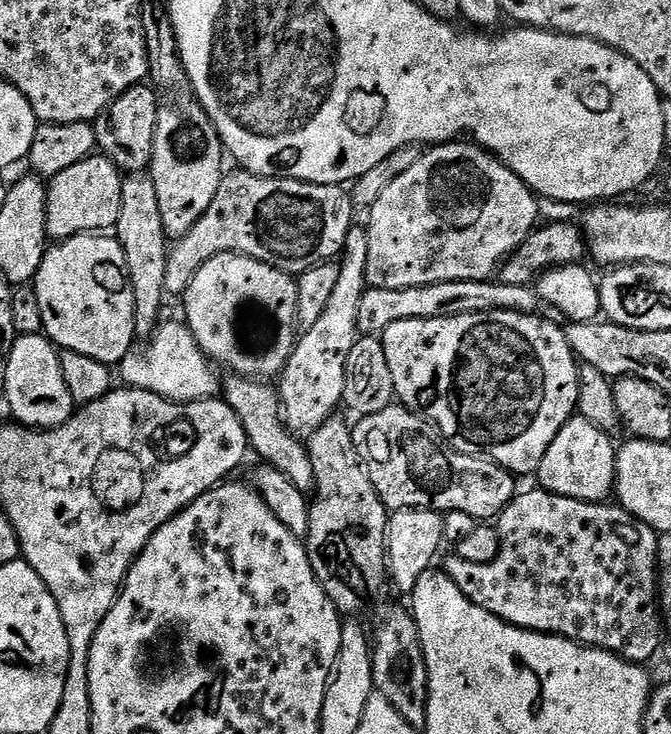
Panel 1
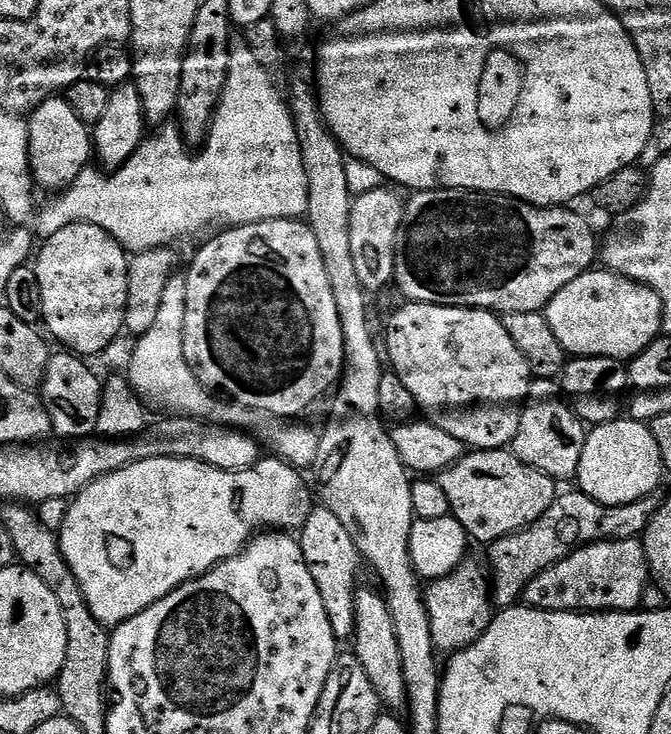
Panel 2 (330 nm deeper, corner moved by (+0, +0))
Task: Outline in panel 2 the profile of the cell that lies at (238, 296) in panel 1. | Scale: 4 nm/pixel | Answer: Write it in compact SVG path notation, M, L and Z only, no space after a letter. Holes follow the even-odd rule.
M297 218L242 224L238 228L229 228L216 235L220 236L214 237L209 244L204 244L197 250L196 257L193 258L192 265L189 266L184 276L186 282L186 322L184 323L186 362L198 378L200 385L213 394L219 394L247 408L268 412L272 416L299 417L299 412L306 411L328 387L331 389L339 381L344 370L344 335L342 322L338 318L338 302L334 302L334 290L330 288L326 262L322 258L322 250L318 250L314 230L303 219Z

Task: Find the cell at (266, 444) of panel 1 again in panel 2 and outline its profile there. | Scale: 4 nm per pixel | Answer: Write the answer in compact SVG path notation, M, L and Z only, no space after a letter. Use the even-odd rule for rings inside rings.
M364 586L356 589L354 598L354 622L356 625L351 635L351 639L356 640L354 654L358 658L360 669L364 671L366 678L374 686L381 705L388 710L396 710L392 708L404 710L408 707L408 699L406 698L406 682L402 678L402 656L398 651L398 634L394 634L394 618L390 618L387 599L379 591L376 592L371 592Z

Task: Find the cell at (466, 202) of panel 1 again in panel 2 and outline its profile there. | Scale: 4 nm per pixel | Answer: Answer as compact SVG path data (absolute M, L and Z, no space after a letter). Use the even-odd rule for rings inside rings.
M430 190L418 192L407 197L404 206L404 221L396 239L396 274L395 287L400 287L403 299L417 304L437 304L451 308L487 308L490 312L507 314L509 312L538 312L548 307L550 298L562 290L562 286L570 286L574 278L589 271L598 260L598 240L592 228L568 206L538 208L535 204L527 204L525 200L513 200L510 196L498 196L491 192L463 192L462 190Z

